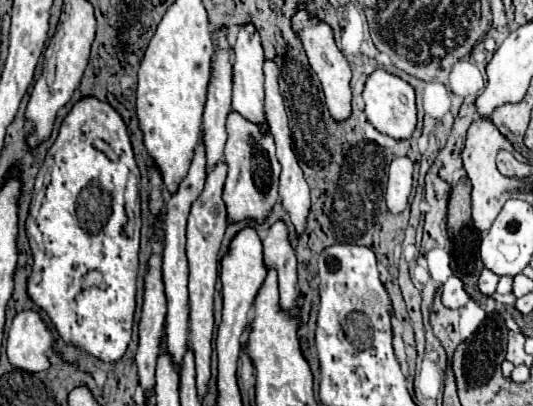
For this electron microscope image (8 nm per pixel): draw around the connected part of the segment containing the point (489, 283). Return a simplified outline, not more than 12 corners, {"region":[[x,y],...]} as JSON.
{"region":[[491,270],[479,276],[481,294],[491,296],[499,278]]}

